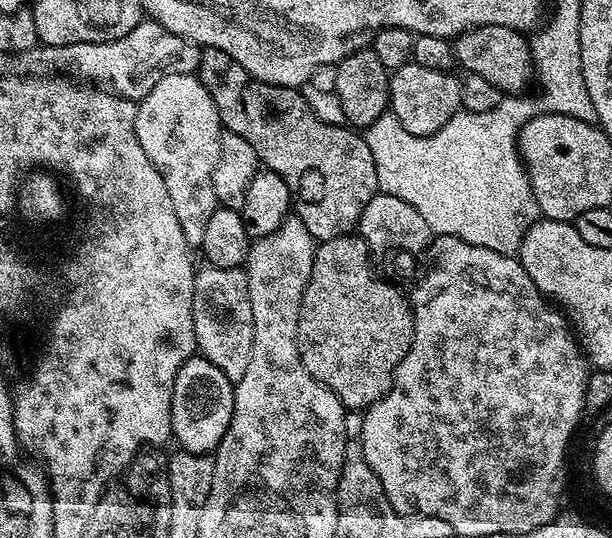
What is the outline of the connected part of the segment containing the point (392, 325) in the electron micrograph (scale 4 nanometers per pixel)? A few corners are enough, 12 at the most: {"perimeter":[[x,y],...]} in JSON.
{"perimeter":[[356,234],[313,253],[297,348],[350,412],[389,392],[406,292]]}

